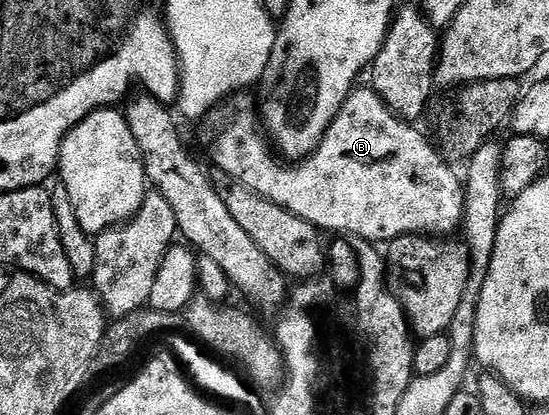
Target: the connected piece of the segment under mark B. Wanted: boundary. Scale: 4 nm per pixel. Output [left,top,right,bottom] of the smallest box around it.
[198,87,466,243]

